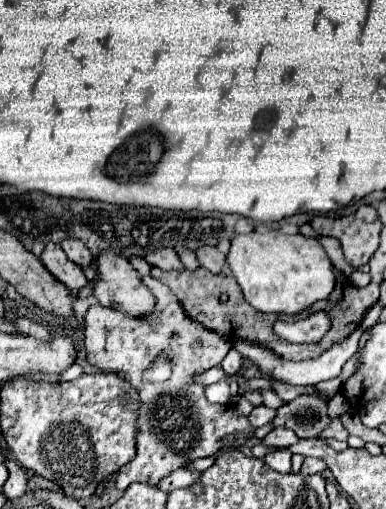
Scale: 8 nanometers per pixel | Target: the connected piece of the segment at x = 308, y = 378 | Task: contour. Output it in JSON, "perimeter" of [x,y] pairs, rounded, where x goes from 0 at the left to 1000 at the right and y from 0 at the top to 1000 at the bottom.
{"perimeter":[[[927,640],[917,660],[902,660],[886,676],[860,680],[855,688],[845,688],[834,699],[824,699],[813,707],[782,707],[782,711],[741,711],[725,699],[715,699],[710,692],[699,692],[689,680],[668,676],[668,672],[648,672],[648,668],[606,668],[601,684],[617,688],[632,703],[648,703],[679,735],[689,735],[694,743],[705,743],[715,750],[736,750],[736,754],[751,754],[751,758],[813,758],[824,750],[870,743],[870,731],[886,727],[886,719],[922,694],[935,660],[938,648]]]}

